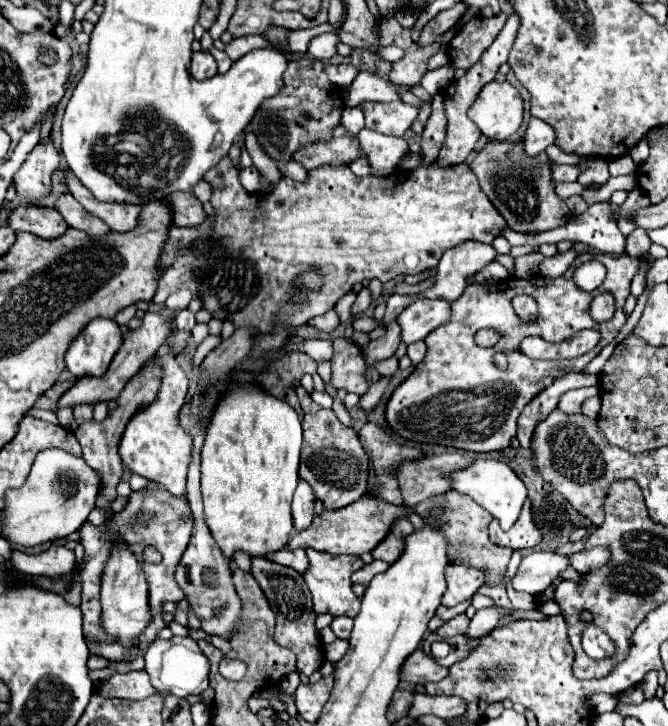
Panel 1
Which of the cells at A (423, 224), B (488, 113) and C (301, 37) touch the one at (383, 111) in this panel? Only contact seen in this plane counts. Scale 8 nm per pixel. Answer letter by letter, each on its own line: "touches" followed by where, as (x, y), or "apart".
A: apart
B: apart
C: apart

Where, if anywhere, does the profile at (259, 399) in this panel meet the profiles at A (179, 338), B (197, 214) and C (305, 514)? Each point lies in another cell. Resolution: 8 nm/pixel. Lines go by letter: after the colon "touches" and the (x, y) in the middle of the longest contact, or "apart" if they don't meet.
A: apart
B: apart
C: touches (290, 505)

